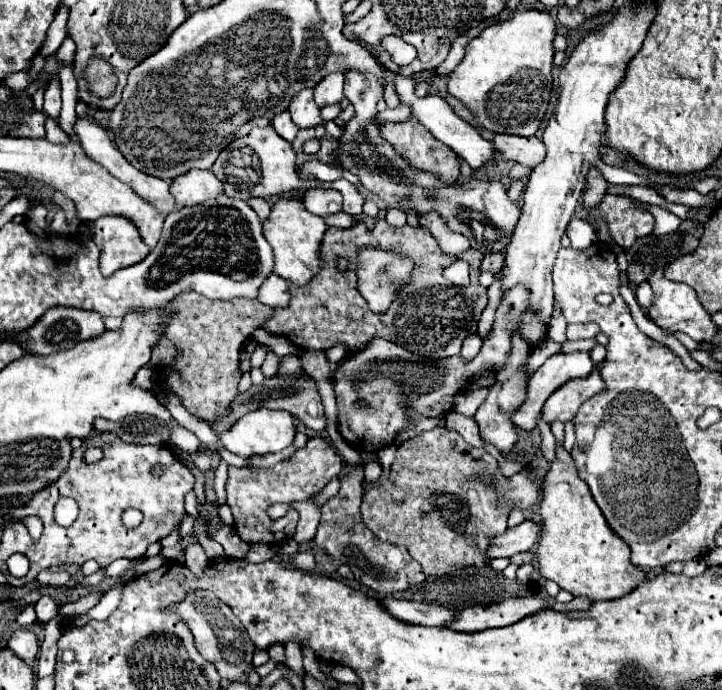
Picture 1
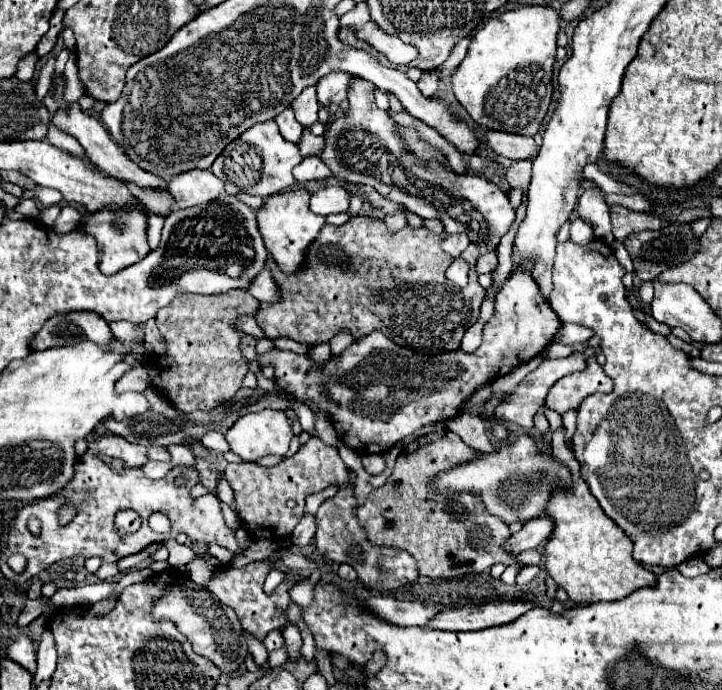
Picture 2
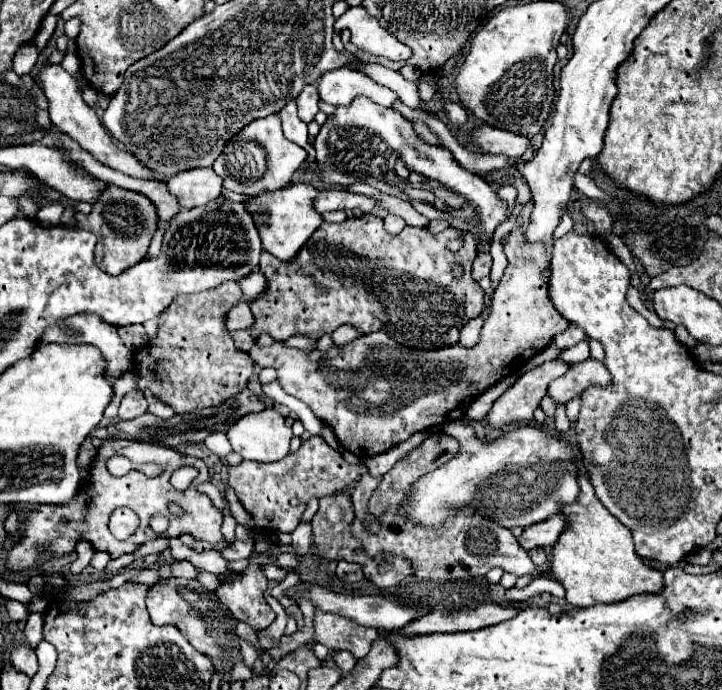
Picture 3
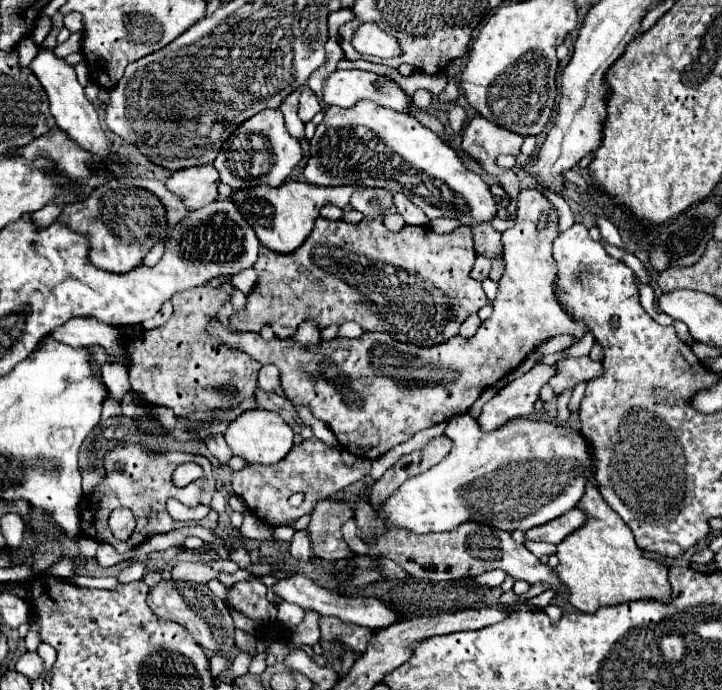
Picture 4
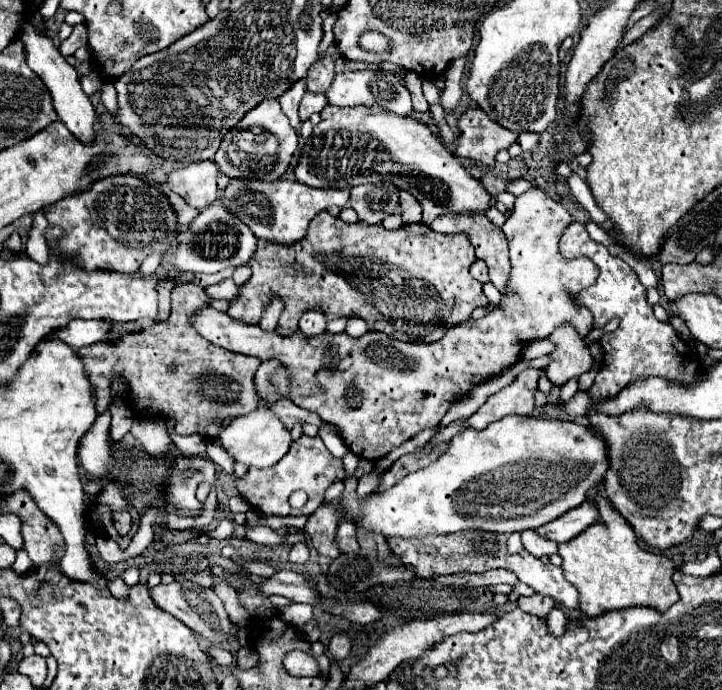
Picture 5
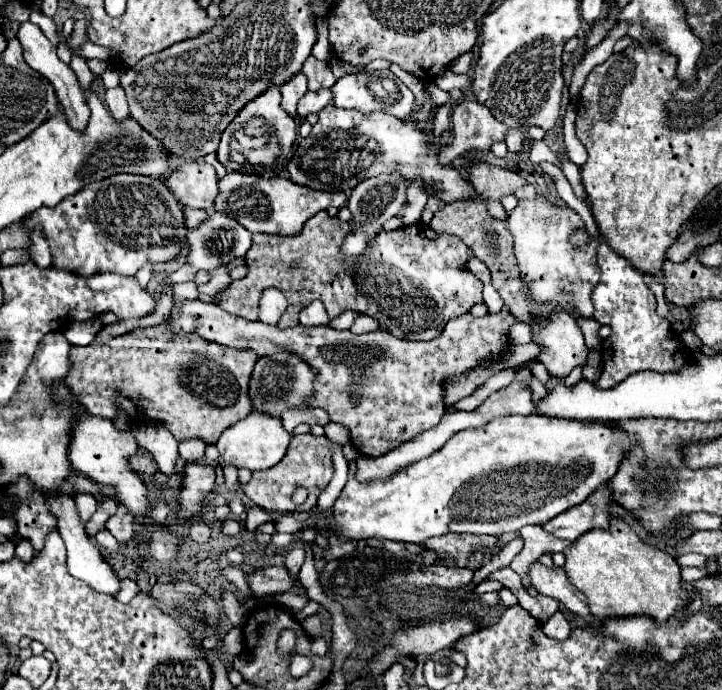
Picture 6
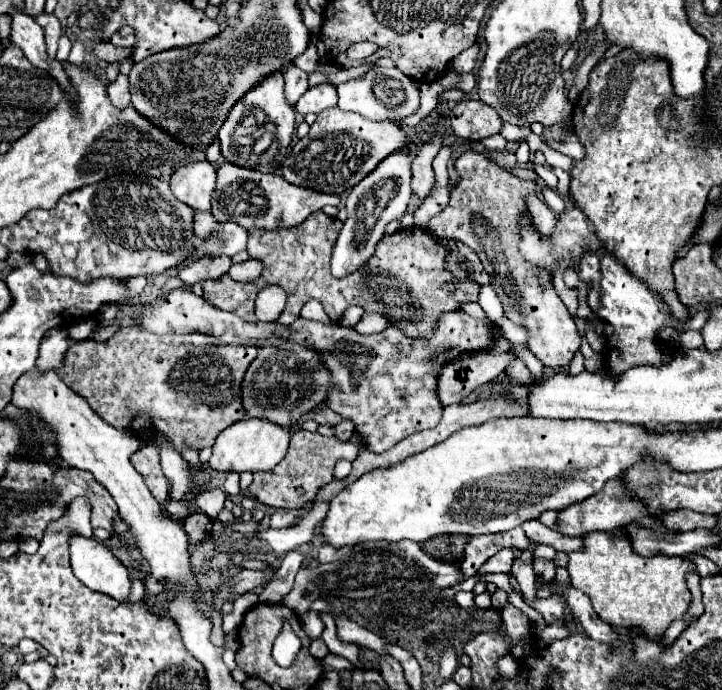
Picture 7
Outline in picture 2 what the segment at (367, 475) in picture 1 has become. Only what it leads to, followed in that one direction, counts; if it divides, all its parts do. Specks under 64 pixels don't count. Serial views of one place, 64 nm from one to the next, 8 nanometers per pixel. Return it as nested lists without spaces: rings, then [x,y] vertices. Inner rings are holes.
[[[372,454],[372,456],[364,456],[362,458],[362,464],[364,464],[364,470],[372,476],[380,474],[384,470],[384,458],[382,454]]]

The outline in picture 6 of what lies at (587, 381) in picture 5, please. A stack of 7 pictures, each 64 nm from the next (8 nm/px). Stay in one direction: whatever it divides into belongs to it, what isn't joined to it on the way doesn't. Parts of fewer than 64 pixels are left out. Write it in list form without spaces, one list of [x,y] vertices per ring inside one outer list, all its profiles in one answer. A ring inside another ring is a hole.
[[[589,349],[588,359],[586,365],[583,367],[582,376],[590,382],[596,382],[601,374],[602,357],[598,350]]]

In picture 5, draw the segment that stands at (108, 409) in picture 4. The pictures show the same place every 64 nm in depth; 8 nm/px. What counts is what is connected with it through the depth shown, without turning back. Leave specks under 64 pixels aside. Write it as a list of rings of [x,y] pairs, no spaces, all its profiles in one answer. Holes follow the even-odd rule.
[[[106,410],[96,418],[94,426],[84,434],[84,438],[80,442],[78,458],[80,458],[80,462],[88,474],[108,476],[112,470],[112,464],[114,464],[112,454],[114,452],[108,444],[110,423],[111,413]]]

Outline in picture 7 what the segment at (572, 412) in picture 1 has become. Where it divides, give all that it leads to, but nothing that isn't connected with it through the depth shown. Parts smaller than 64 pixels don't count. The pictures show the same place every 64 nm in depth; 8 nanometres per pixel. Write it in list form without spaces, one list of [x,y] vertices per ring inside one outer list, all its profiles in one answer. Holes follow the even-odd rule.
[[[464,152],[456,160],[456,174],[458,182],[450,190],[450,202],[428,222],[428,232],[440,238],[454,238],[470,246],[492,278],[490,284],[502,300],[504,316],[528,328],[528,348],[534,356],[546,368],[566,370],[574,354],[580,350],[582,338],[578,328],[564,302],[558,298],[554,286],[544,284],[544,280],[536,280],[518,252],[520,236],[516,236],[516,220],[526,208],[526,196],[536,192],[536,182],[520,180],[518,176],[502,170],[490,158],[476,152]]]

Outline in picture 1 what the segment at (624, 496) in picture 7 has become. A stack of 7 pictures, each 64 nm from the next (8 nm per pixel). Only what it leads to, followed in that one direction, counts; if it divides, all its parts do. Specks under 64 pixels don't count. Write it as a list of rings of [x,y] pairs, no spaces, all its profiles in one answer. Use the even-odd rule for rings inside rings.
[[[524,520],[516,528],[508,528],[504,534],[490,538],[486,558],[488,560],[500,558],[500,556],[512,558],[518,552],[530,550],[538,542],[538,538],[540,538],[540,526],[536,522]]]

